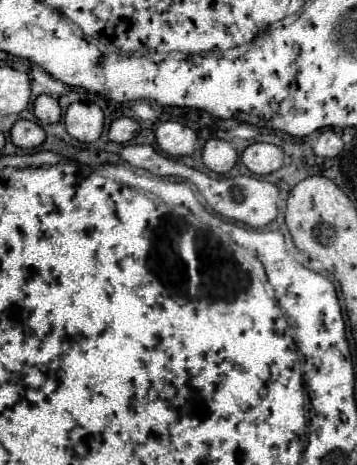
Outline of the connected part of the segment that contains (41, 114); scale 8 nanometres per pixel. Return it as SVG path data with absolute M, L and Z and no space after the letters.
M39 95L35 99L33 113L41 123L57 123L61 119L61 107L51 95Z

